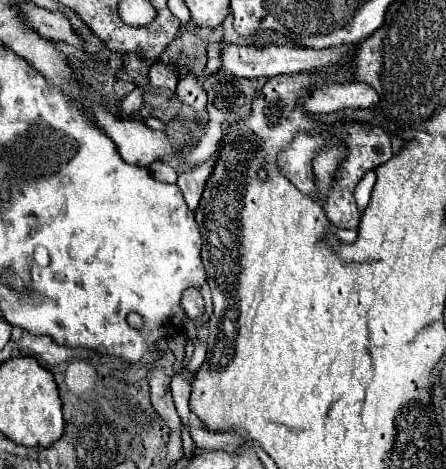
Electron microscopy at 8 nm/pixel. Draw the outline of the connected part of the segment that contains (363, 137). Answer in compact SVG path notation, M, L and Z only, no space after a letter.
M350 122L346 124L344 128L338 128L336 134L342 134L342 140L348 148L348 158L342 162L342 166L338 168L336 172L336 178L334 178L334 186L332 186L332 192L330 196L326 198L326 214L328 214L328 220L336 226L336 228L348 228L348 230L356 230L358 228L358 222L360 222L360 210L356 206L356 200L354 200L354 188L356 184L362 180L362 176L366 172L370 172L372 168L380 166L382 162L390 160L392 158L392 148L390 148L390 136L380 130L380 128L372 128L368 124L358 124L358 122Z

